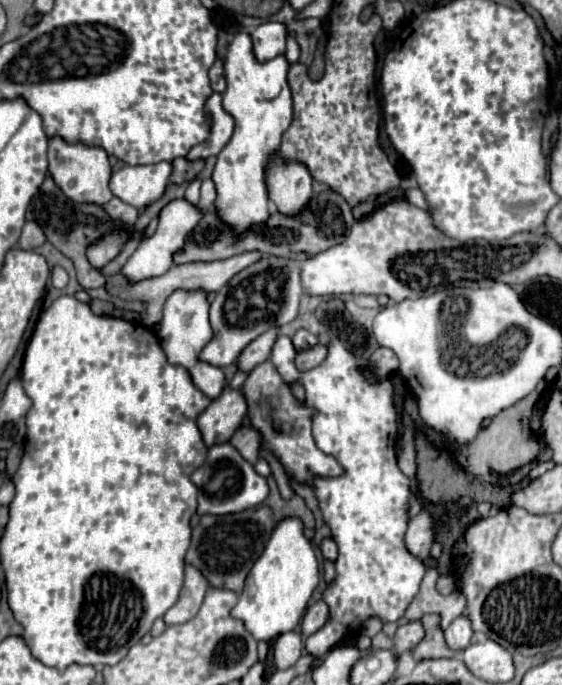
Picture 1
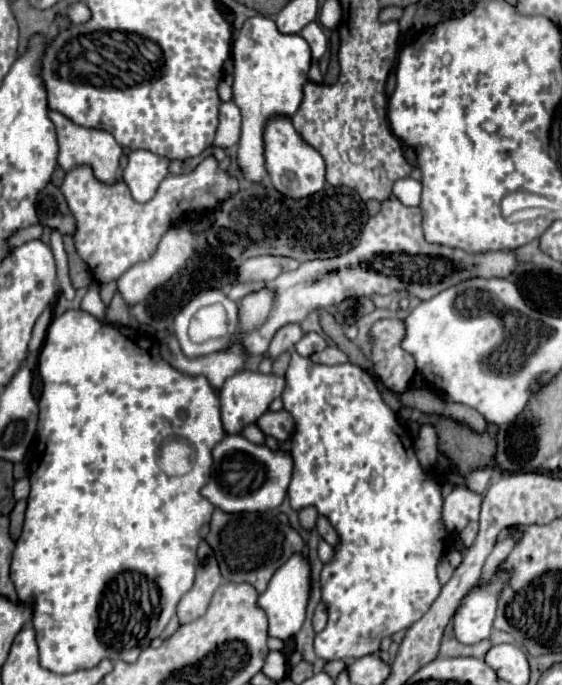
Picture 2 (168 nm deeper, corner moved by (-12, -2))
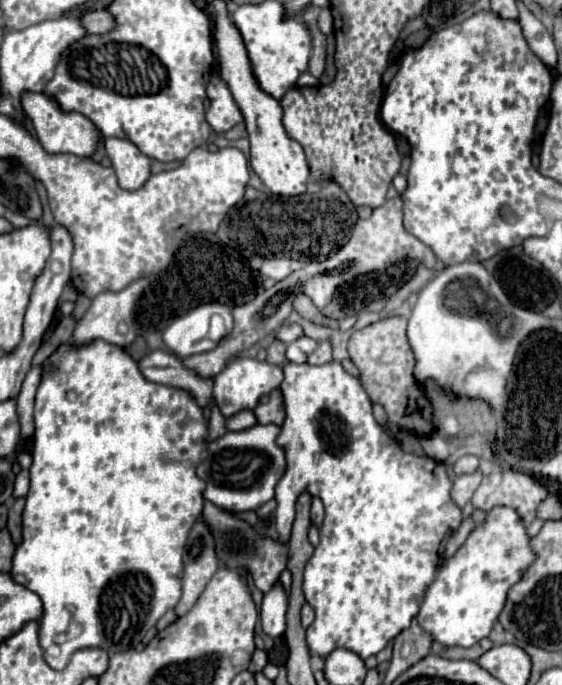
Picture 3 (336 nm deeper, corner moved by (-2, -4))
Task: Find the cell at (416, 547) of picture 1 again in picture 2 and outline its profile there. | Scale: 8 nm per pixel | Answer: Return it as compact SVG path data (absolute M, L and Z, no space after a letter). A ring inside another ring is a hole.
M456 487L444 501L442 519L448 531L460 533L468 521L476 521L480 513L482 495L470 491L468 487Z

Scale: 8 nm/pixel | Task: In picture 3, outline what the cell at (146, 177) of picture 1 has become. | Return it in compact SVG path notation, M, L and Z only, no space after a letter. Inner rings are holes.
M112 137L112 139L104 139L104 147L122 189L136 191L148 181L152 159L142 155L134 143Z

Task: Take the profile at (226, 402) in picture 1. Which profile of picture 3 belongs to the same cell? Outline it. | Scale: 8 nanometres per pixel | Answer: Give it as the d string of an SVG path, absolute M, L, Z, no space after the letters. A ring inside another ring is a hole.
M238 357L230 361L216 377L214 377L214 403L218 405L220 413L228 419L240 411L252 411L262 395L270 395L282 383L282 367L270 365L266 361Z

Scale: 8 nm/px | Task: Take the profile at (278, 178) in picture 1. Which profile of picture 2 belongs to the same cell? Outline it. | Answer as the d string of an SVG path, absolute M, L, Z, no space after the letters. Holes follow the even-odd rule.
M276 115L270 117L264 127L264 157L266 157L266 169L272 185L292 199L314 195L324 187L324 159L322 155L294 129L290 117Z

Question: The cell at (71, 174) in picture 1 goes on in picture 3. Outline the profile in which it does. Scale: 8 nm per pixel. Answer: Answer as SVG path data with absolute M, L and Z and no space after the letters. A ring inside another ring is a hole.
M24 93L22 107L24 107L24 113L30 117L30 121L38 133L40 145L48 153L52 153L52 155L72 153L78 157L92 157L98 151L102 137L100 137L100 131L96 129L96 125L88 117L84 117L80 113L62 113L58 109L58 105L42 93Z

